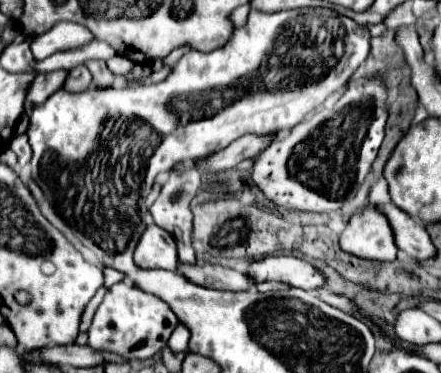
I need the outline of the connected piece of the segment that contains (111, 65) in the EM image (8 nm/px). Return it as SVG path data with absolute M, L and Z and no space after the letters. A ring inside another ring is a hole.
M116 55L116 57L112 57L110 61L108 61L108 69L114 73L114 75L126 75L126 71L132 67L134 63L130 63L126 57L120 57L120 55Z

